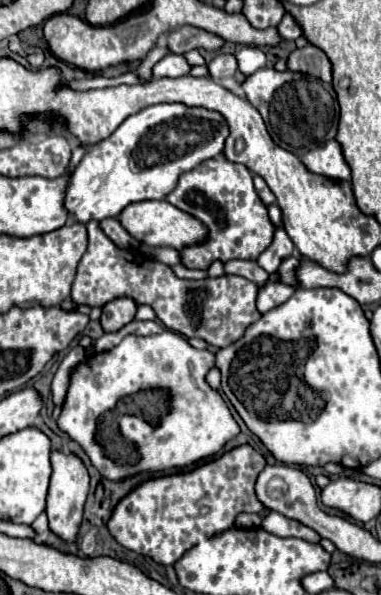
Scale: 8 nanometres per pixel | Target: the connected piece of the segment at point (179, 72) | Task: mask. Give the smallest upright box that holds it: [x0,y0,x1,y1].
[151,54,189,78]

